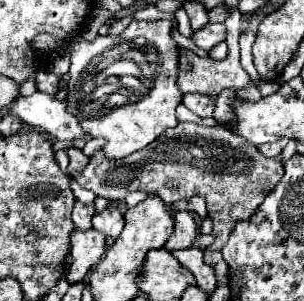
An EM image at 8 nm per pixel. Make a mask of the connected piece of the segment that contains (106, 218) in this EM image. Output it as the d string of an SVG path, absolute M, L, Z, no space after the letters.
M108 204L102 212L96 212L92 218L92 228L104 232L110 238L116 238L124 228L124 216L118 206Z

